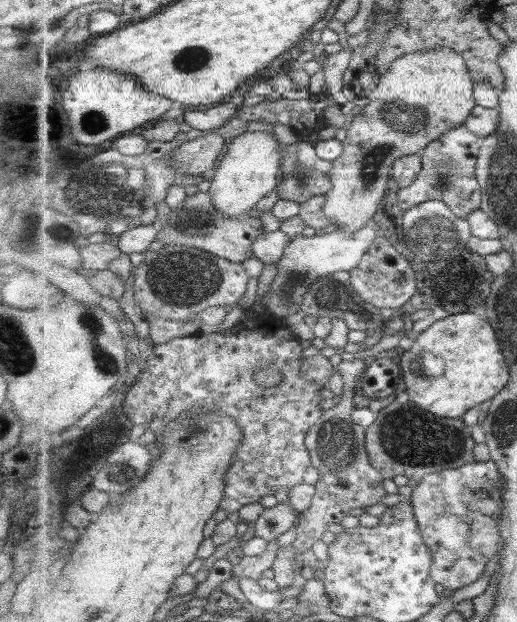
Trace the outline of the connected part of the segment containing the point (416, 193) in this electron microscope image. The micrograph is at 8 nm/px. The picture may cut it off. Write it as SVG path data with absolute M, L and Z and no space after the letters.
M467 125L452 129L436 139L424 150L423 170L418 179L398 192L398 205L406 212L416 206L440 200L453 209L460 217L469 219L470 215L484 207L484 186L480 185L477 167L484 147L484 138L476 135Z

